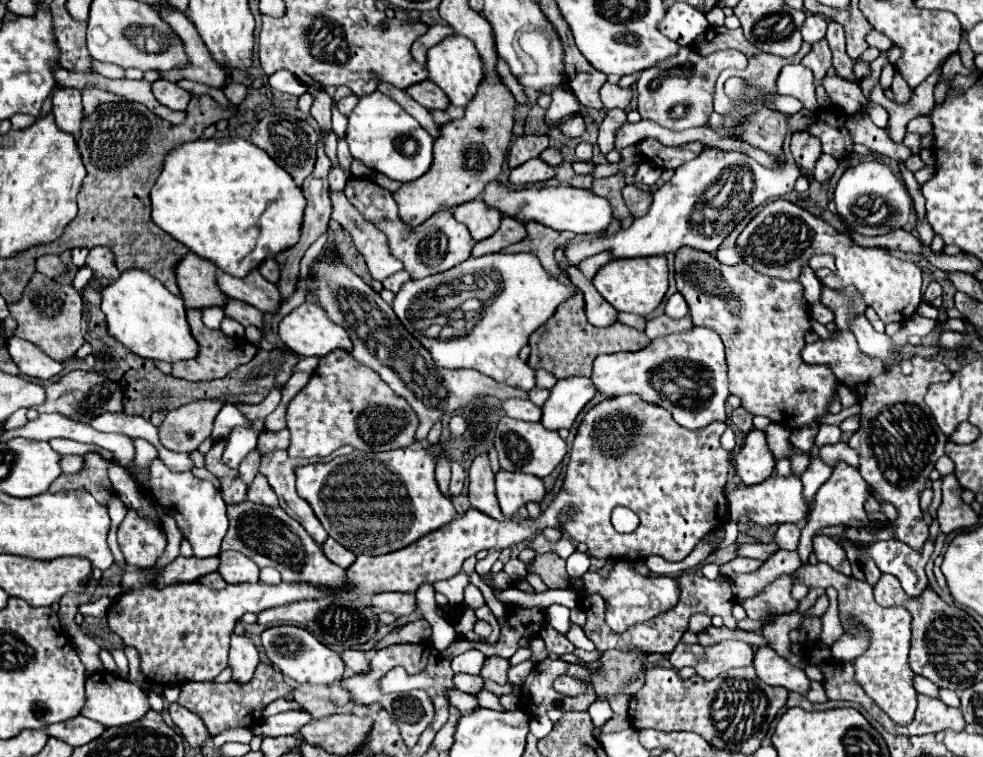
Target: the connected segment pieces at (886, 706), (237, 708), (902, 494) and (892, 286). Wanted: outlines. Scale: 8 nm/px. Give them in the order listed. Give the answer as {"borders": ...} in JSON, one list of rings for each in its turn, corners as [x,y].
{"borders":[[[[808,563],[800,567],[798,579],[804,585],[822,585],[834,587],[838,591],[838,611],[844,631],[852,627],[852,623],[860,623],[870,633],[870,645],[868,649],[852,661],[854,665],[854,681],[866,691],[868,697],[874,699],[874,703],[896,723],[908,725],[916,711],[916,695],[914,689],[914,673],[908,665],[908,649],[910,649],[910,613],[904,607],[880,607],[874,601],[872,587],[864,581],[856,581],[854,577],[846,577],[838,571],[834,571],[830,565],[824,563]]],[[[260,663],[256,667],[256,673],[252,677],[250,683],[246,685],[238,685],[234,681],[230,683],[184,683],[182,691],[180,691],[180,705],[184,705],[186,709],[190,709],[192,713],[200,715],[208,733],[214,737],[226,729],[234,729],[234,727],[252,727],[252,723],[256,723],[260,719],[260,713],[264,711],[264,707],[280,697],[288,697],[290,695],[290,687],[282,681],[282,673],[278,669],[274,669],[272,665],[264,665]]],[[[836,329],[834,339],[820,339],[812,345],[806,345],[804,353],[800,353],[800,355],[808,363],[832,365],[832,371],[836,373],[836,377],[858,393],[860,403],[862,403],[860,429],[852,435],[848,445],[860,453],[860,475],[864,477],[866,483],[872,483],[872,489],[876,489],[884,501],[890,501],[896,507],[898,517],[896,517],[896,521],[892,521],[892,529],[894,529],[892,539],[908,543],[910,547],[922,547],[924,541],[928,539],[928,523],[922,517],[920,493],[924,491],[924,485],[926,485],[928,475],[932,473],[936,461],[944,455],[944,445],[946,445],[944,433],[940,433],[940,427],[936,425],[930,409],[924,405],[924,395],[926,395],[928,385],[940,383],[940,381],[950,381],[948,367],[938,363],[936,359],[914,357],[912,359],[912,365],[914,365],[912,375],[904,375],[900,371],[900,367],[894,367],[888,373],[884,373],[884,369],[878,367],[876,359],[870,359],[868,355],[860,353],[854,335],[848,329],[844,329],[844,331]]],[[[784,199],[768,203],[746,225],[746,229],[738,237],[738,247],[742,249],[744,263],[764,275],[784,281],[796,279],[800,275],[800,265],[808,265],[808,259],[812,255],[832,255],[836,269],[816,271],[818,281],[838,291],[846,289],[848,285],[856,285],[868,307],[872,307],[884,323],[906,321],[922,303],[922,271],[914,263],[896,259],[884,249],[864,249],[856,245],[850,235],[838,233],[820,217],[814,217],[812,213]]]]}

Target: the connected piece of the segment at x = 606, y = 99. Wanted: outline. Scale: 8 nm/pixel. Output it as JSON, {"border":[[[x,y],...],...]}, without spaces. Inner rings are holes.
{"border":[[[606,83],[600,91],[600,97],[602,97],[602,103],[606,109],[622,109],[624,111],[632,99],[632,93],[620,93],[618,85]]]}

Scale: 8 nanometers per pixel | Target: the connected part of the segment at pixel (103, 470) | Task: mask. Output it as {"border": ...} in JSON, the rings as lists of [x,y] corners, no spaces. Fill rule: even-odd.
{"border":[[[98,453],[86,455],[86,469],[74,475],[58,477],[50,491],[70,491],[70,489],[84,489],[88,491],[98,503],[106,505],[114,497],[114,489],[108,481],[108,461],[104,461]]]}

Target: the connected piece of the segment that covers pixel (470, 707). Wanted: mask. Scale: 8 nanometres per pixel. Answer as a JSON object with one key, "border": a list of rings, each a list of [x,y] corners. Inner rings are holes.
{"border":[[[458,689],[452,693],[448,693],[450,695],[450,703],[460,711],[460,713],[470,713],[470,711],[474,711],[474,709],[478,709],[480,705],[478,705],[478,701],[476,701],[476,697],[472,697],[472,695],[466,695],[466,693],[460,693]]]}

